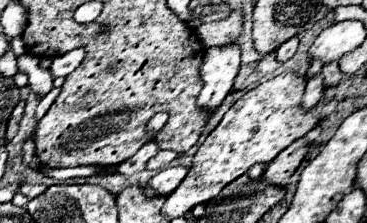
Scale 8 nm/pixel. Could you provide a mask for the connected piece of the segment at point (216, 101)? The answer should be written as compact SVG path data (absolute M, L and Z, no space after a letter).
M237 45L209 47L201 65L203 89L197 97L197 107L203 107L207 113L213 113L231 91L233 81L239 73L239 65L241 49Z

